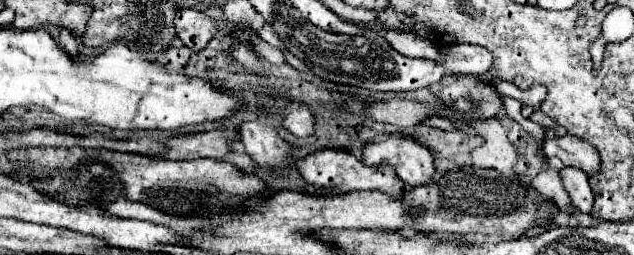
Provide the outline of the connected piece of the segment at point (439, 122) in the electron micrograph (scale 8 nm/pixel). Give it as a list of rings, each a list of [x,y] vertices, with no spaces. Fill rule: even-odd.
[[[429,116],[427,120],[423,121],[423,124],[431,127],[440,128],[446,131],[451,131],[456,128],[456,125],[453,121],[439,116]]]

